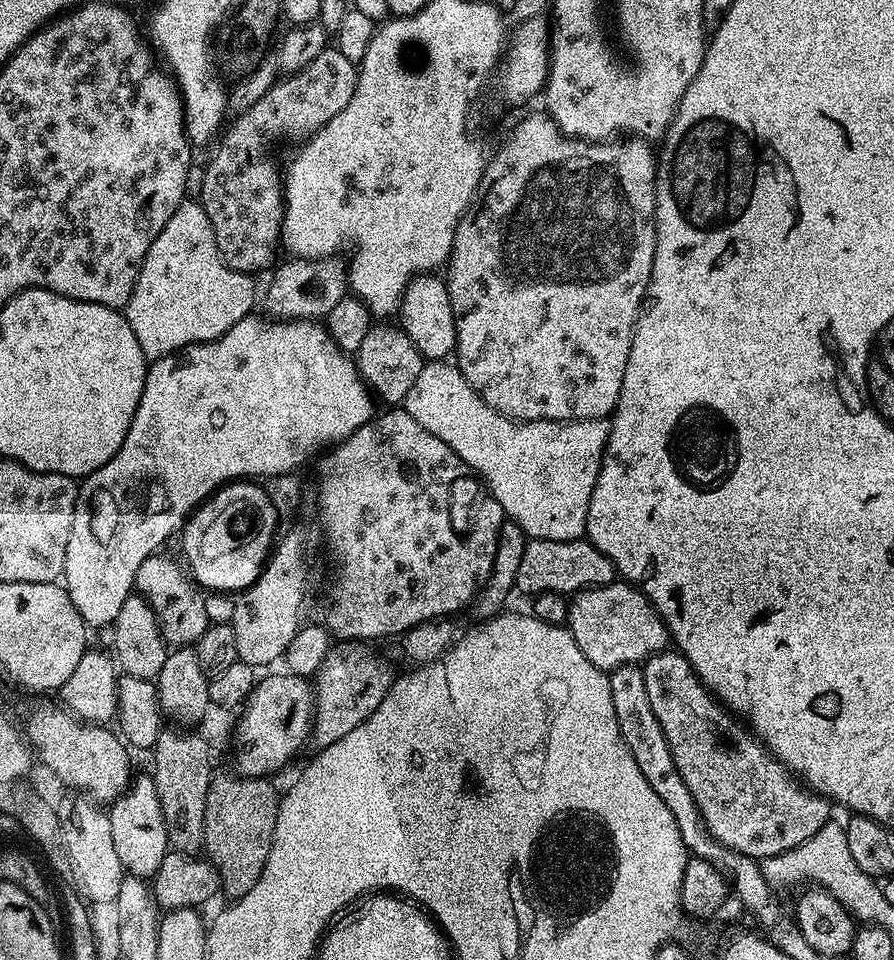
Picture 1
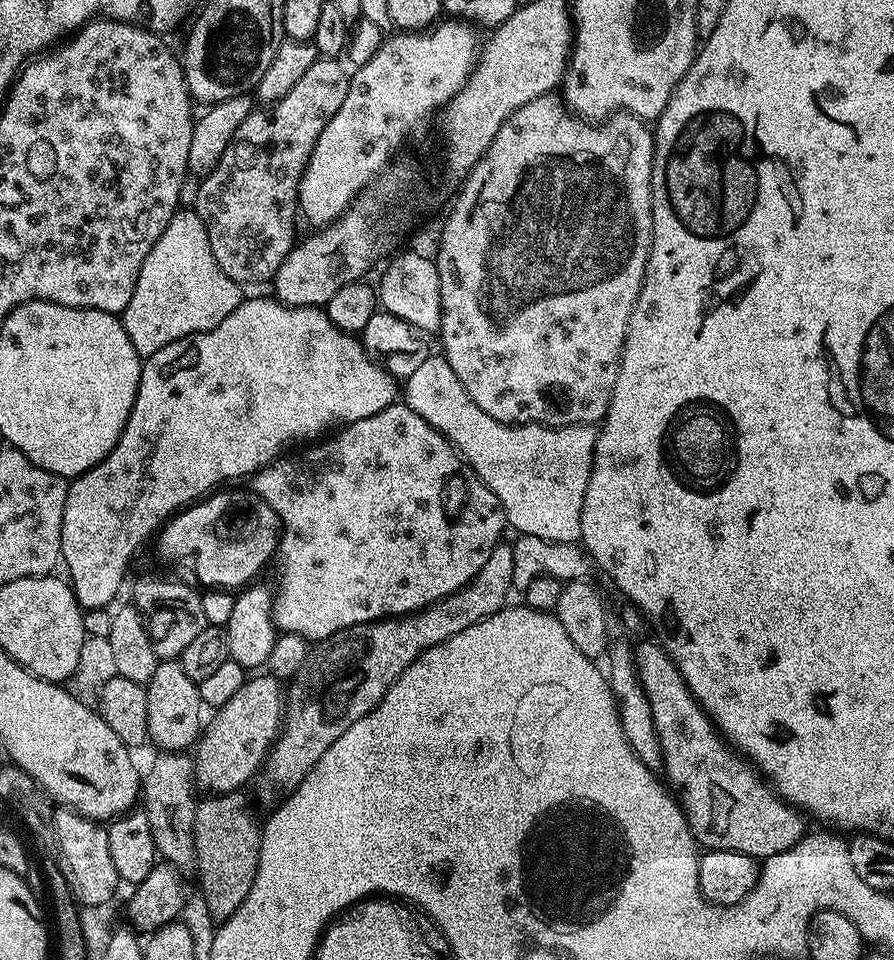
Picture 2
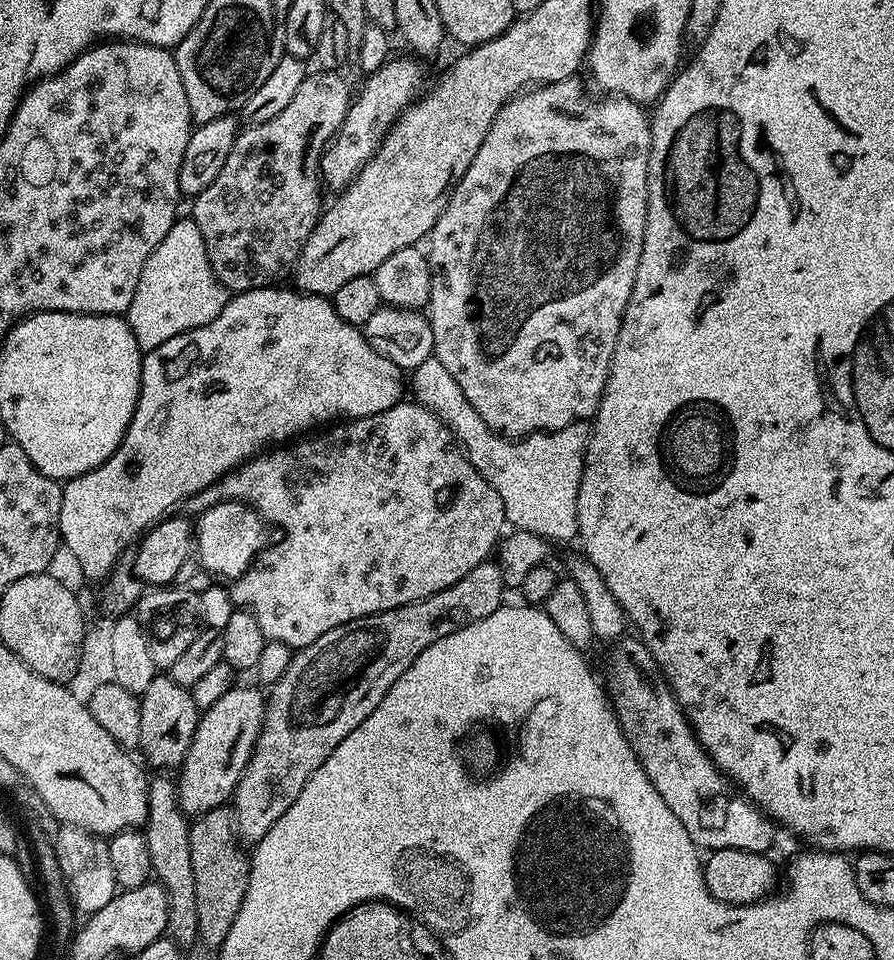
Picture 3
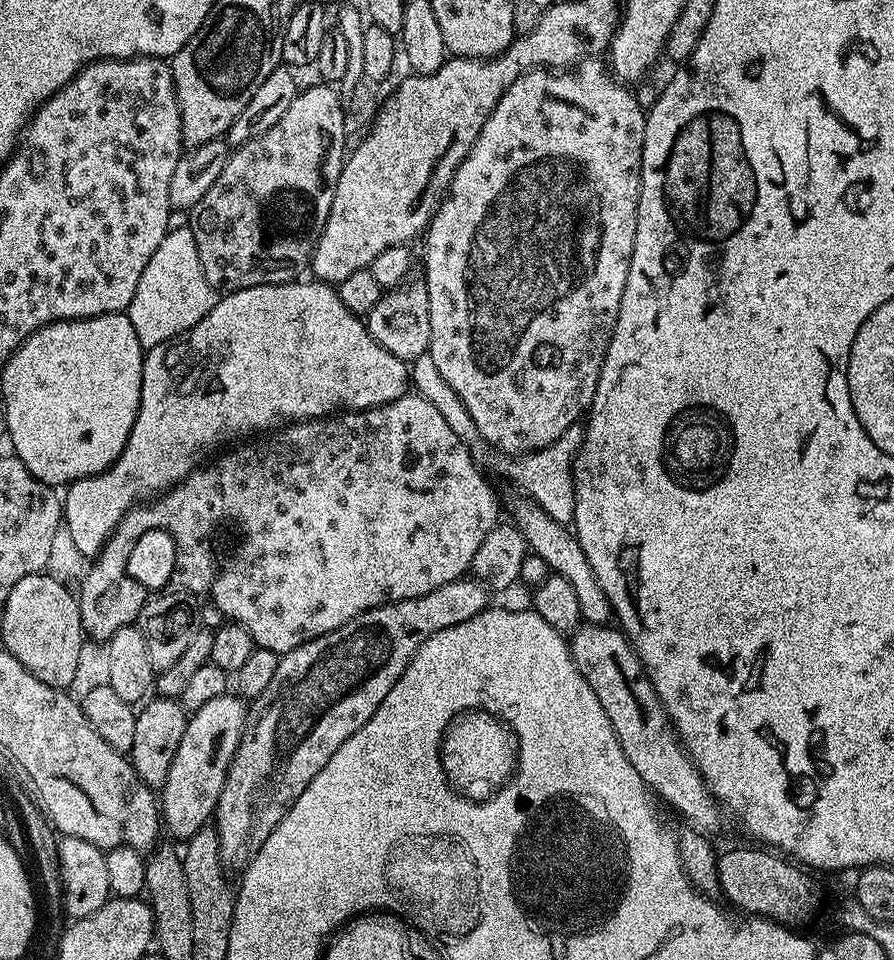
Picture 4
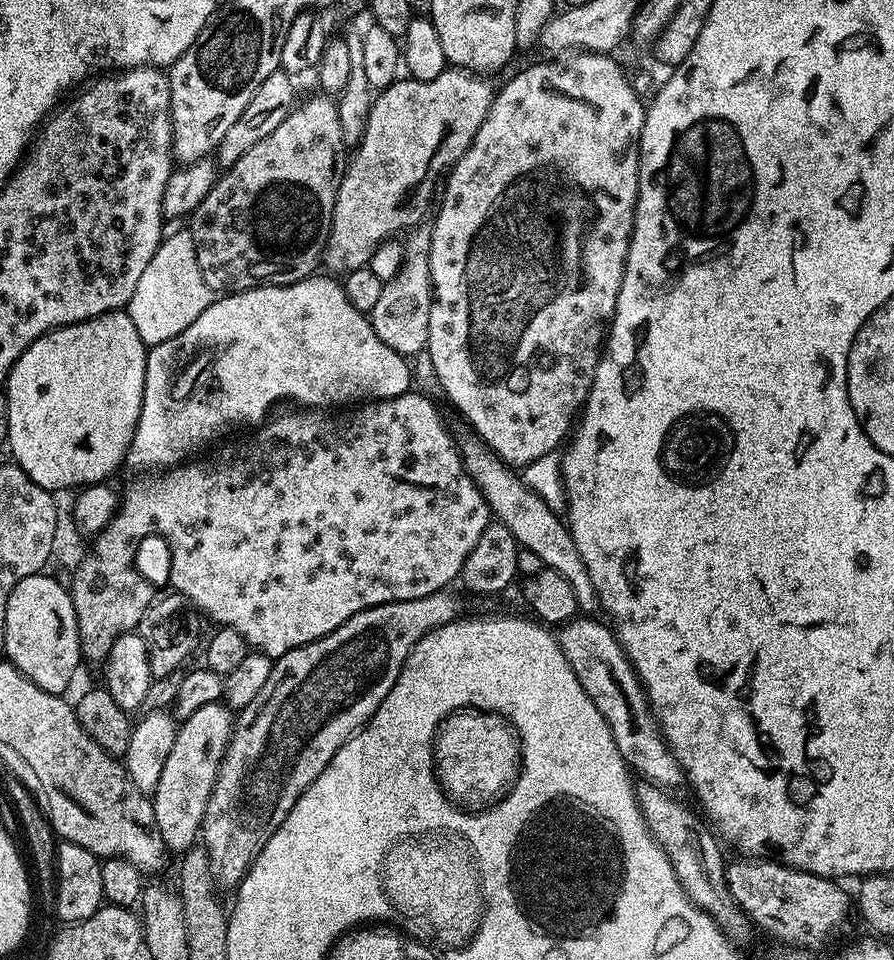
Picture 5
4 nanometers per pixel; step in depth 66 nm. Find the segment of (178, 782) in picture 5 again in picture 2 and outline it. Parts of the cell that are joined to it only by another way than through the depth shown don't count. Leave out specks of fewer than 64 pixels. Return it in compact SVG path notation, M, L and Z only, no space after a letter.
M264 674L253 675L256 676L253 680L245 679L242 690L213 715L216 717L212 725L210 720L195 745L196 782L205 793L223 794L243 789L244 783L259 773L276 743L286 715L286 688L277 676L260 675Z

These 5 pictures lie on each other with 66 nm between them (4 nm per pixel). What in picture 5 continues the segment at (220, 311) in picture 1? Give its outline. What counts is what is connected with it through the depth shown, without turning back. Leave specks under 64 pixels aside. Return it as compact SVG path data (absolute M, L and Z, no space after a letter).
M191 231L175 234L171 238L161 239L158 250L154 250L154 258L150 258L142 278L138 278L138 287L126 311L134 322L134 330L138 330L138 338L146 346L166 342L166 338L174 338L174 334L182 334L206 306L210 306L214 293L206 286L206 278L202 278L202 270L198 270L198 254L194 250L194 238Z

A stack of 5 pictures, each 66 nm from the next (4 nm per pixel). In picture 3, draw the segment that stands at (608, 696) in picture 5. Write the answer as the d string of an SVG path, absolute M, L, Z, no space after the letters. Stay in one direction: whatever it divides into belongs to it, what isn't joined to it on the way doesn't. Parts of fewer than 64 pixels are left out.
M621 638L611 645L612 653L608 656L608 680L606 691L612 701L612 710L620 720L620 729L630 742L642 770L646 770L646 778L654 782L654 790L662 794L662 802L674 810L678 822L686 826L686 834L696 843L697 849L715 850L733 848L747 852L767 853L768 847L776 840L777 825L769 820L723 772L717 768L702 745L698 742L696 731L678 701L668 687L656 661L648 653L648 647L639 638Z

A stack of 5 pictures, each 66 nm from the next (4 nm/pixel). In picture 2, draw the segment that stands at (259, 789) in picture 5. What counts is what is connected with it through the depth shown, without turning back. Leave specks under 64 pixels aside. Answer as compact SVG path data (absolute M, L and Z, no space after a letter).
M501 542L490 554L486 566L482 566L476 577L452 596L423 608L421 612L414 612L411 616L373 620L371 624L350 626L346 630L338 630L330 638L319 641L309 651L306 662L300 667L298 674L292 677L287 685L286 715L280 734L258 773L261 798L272 800L275 796L291 794L308 777L318 758L322 758L322 754L326 754L326 750L330 750L330 746L334 746L334 742L338 742L338 738L342 738L342 734L346 734L346 730L350 730L350 726L354 726L358 718L370 714L370 710L378 706L378 702L386 694L388 687L402 674L402 670L413 664L427 648L446 642L446 638L466 630L466 626L474 626L508 607L506 594L512 587L513 578L514 550L511 543Z

